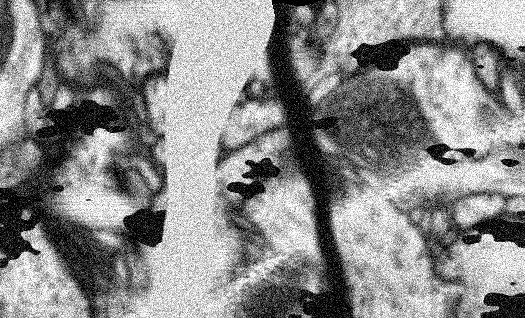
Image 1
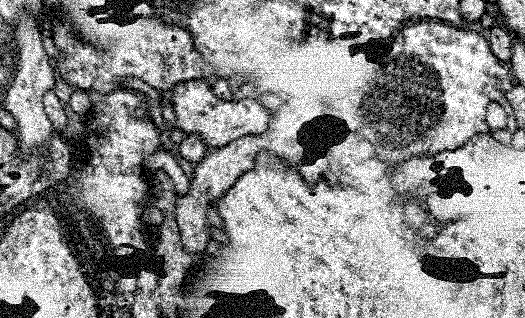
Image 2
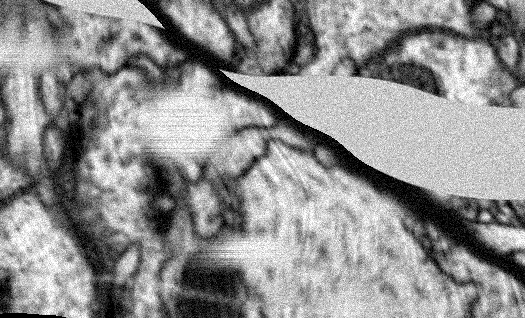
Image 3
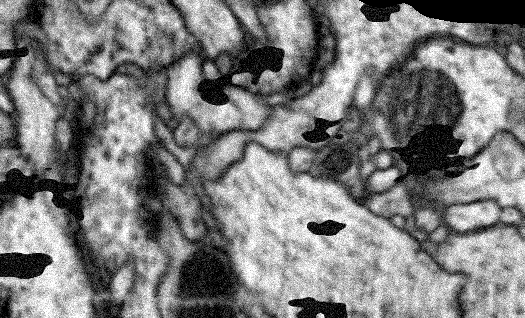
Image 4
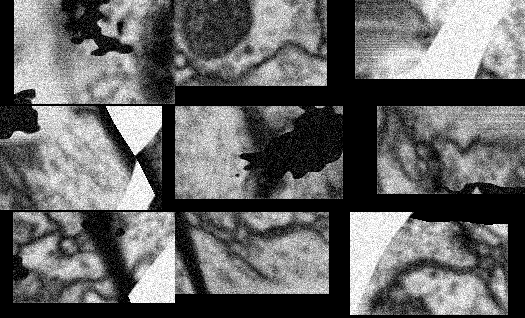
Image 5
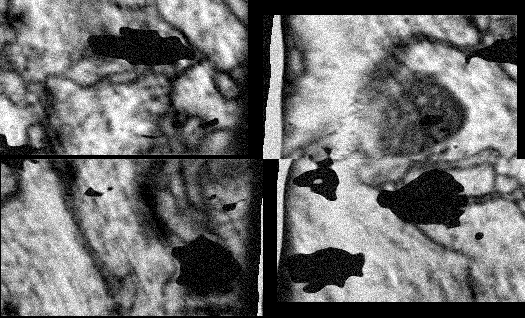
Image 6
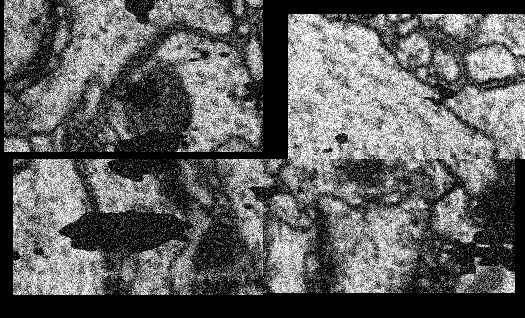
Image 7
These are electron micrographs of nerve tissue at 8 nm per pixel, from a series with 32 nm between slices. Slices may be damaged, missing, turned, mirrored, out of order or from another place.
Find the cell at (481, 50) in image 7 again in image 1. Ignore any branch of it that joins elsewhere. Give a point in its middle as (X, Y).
(472, 210)

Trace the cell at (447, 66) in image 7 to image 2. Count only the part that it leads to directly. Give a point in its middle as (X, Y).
(415, 217)

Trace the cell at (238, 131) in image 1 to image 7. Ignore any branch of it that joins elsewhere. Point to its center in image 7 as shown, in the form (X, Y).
(452, 221)

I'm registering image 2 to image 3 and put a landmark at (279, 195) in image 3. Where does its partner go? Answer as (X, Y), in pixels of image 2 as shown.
(257, 217)

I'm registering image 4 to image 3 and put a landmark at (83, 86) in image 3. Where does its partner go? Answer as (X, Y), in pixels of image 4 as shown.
(81, 89)

